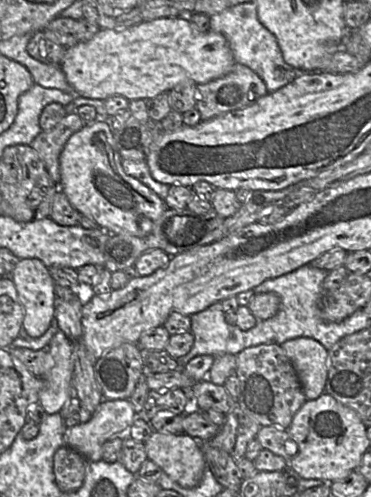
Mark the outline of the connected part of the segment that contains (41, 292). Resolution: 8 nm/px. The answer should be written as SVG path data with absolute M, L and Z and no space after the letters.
M20 259L10 275L24 308L23 329L30 338L41 337L55 316L55 282L39 259Z

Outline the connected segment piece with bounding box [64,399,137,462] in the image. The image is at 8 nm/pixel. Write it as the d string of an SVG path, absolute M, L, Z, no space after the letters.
M104 400L90 421L65 428L65 445L78 451L89 462L102 460L102 446L112 437L127 436L137 414L126 400Z

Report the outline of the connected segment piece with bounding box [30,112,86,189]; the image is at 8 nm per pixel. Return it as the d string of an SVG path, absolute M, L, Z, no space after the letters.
M76 112L67 114L49 130L42 130L30 146L43 161L51 179L58 185L61 180L59 157L69 138L86 125Z

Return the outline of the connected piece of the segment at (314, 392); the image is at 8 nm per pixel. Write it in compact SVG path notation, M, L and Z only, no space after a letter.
M308 337L294 338L281 346L297 371L307 400L320 397L328 379L329 351Z

